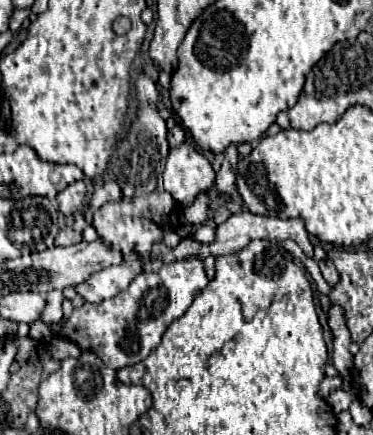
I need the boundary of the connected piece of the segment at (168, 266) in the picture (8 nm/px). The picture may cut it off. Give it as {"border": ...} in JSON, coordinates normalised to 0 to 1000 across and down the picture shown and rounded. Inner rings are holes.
{"border":[[[539,591],[437,605],[416,628],[367,632],[319,678],[260,701],[228,697],[223,706],[196,710],[190,729],[180,729],[174,747],[158,756],[158,775],[196,784],[212,802],[249,807],[298,848],[362,839],[426,793],[453,743],[501,715],[555,651],[560,641]]]}

